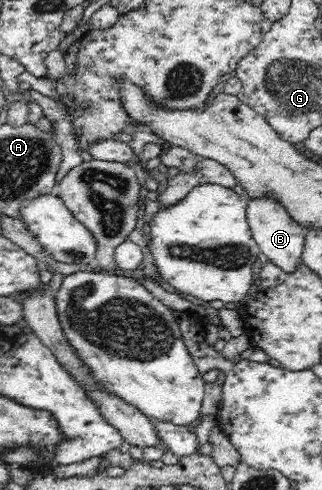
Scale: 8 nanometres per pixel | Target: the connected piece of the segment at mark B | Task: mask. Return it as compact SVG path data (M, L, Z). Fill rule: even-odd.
M264 197L261 199L245 198L245 201L247 203L247 221L261 253L282 271L294 272L302 264L301 256L305 245L306 230L292 220L290 213L278 201L270 197L265 199Z

